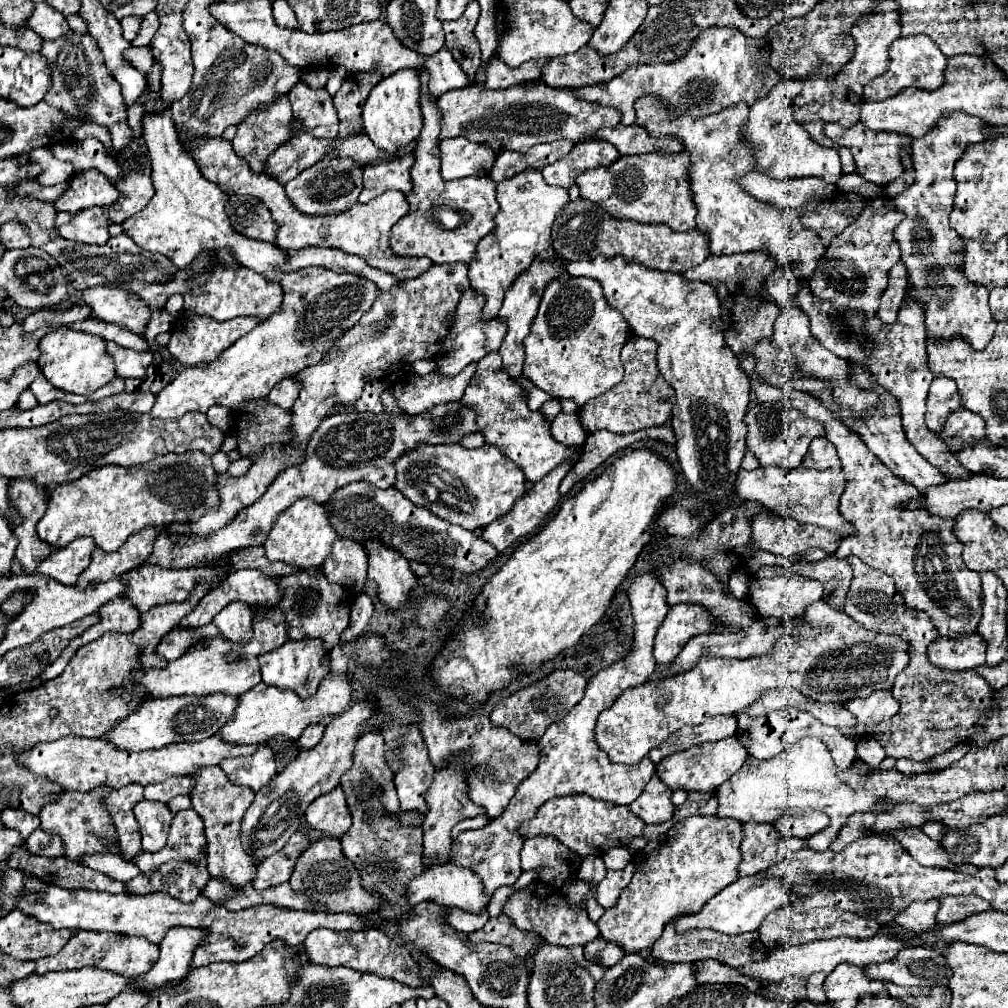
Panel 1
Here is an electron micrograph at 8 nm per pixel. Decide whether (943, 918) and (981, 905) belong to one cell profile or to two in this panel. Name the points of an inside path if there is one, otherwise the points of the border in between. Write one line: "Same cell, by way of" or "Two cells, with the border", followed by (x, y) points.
Same cell, by way of (964, 908)

